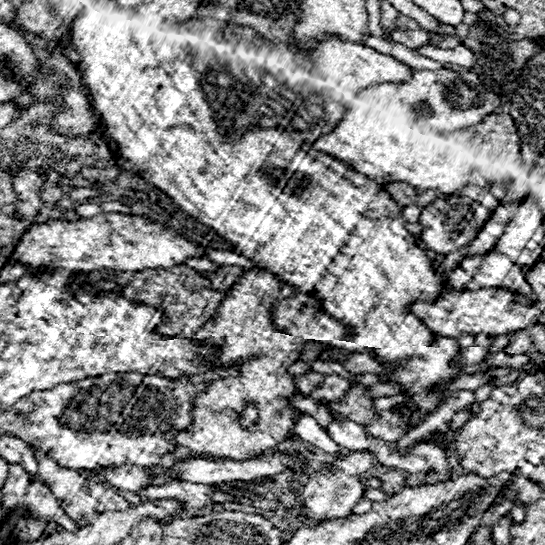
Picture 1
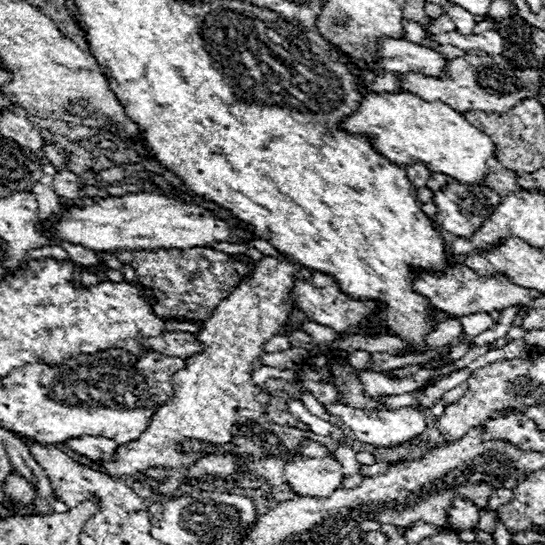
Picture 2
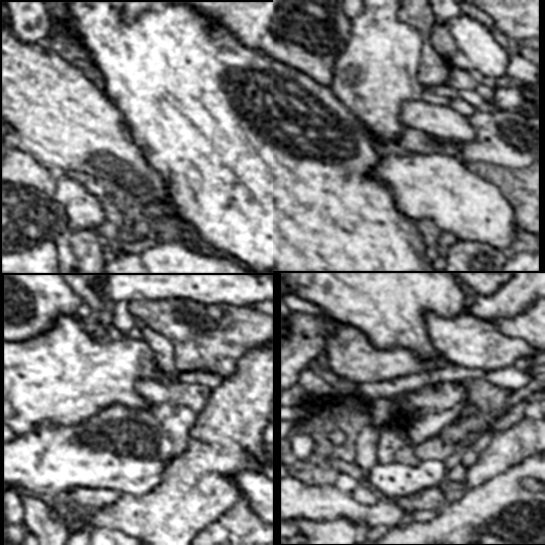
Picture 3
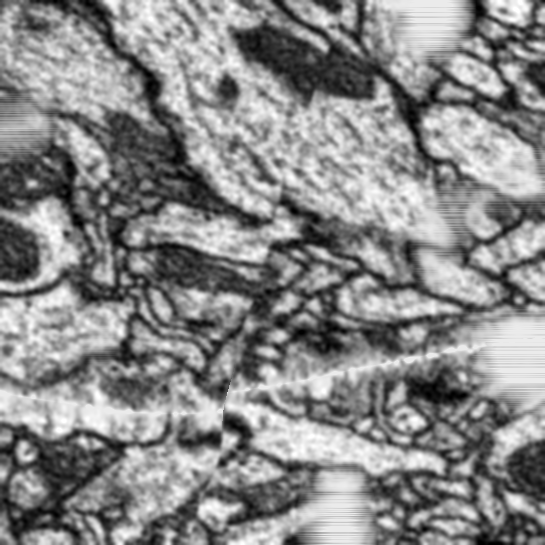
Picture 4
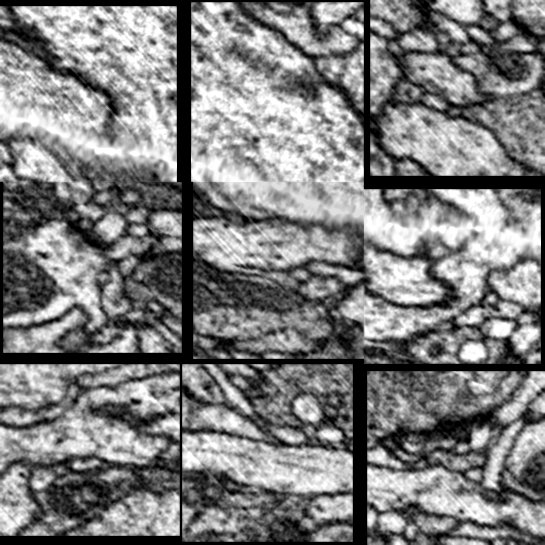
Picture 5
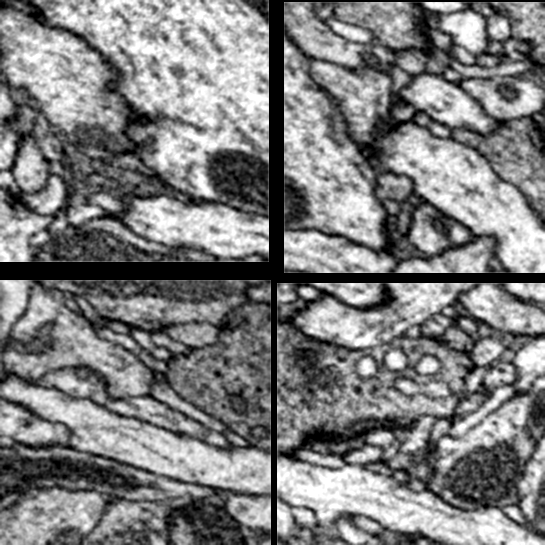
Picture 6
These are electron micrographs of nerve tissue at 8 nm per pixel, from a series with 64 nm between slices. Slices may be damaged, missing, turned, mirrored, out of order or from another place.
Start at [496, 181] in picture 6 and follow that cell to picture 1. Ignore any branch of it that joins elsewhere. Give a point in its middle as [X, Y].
[385, 144]

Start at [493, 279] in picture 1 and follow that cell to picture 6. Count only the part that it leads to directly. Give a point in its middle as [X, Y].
[487, 302]

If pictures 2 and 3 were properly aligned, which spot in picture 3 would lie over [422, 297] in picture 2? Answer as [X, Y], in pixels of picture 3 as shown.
[444, 351]

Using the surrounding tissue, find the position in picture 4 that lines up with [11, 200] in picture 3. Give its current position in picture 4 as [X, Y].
[14, 149]

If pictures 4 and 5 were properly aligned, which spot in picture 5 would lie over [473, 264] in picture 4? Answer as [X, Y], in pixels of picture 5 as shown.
[447, 272]

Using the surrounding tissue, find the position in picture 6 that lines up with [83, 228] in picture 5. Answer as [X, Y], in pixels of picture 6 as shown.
[16, 191]

